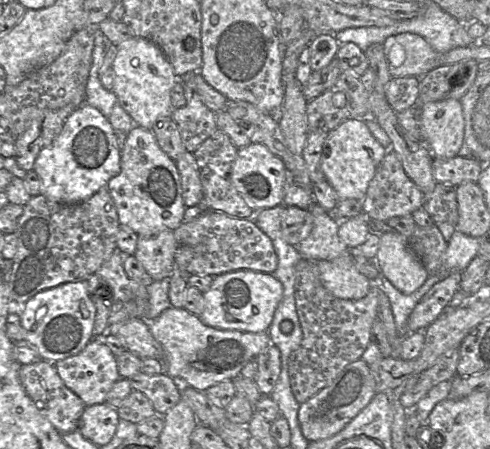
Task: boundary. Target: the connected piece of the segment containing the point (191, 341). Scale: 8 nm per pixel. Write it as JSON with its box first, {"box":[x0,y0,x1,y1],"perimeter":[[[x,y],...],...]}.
{"box":[148,307,270,391],"perimeter":[[[169,307],[157,318],[148,322],[152,336],[164,351],[164,373],[177,380],[182,385],[205,391],[209,387],[224,381],[233,380],[240,375],[243,367],[267,348],[270,343],[268,332],[252,333],[239,330],[225,330],[210,327],[204,324],[199,316],[196,316],[185,308]]]}

